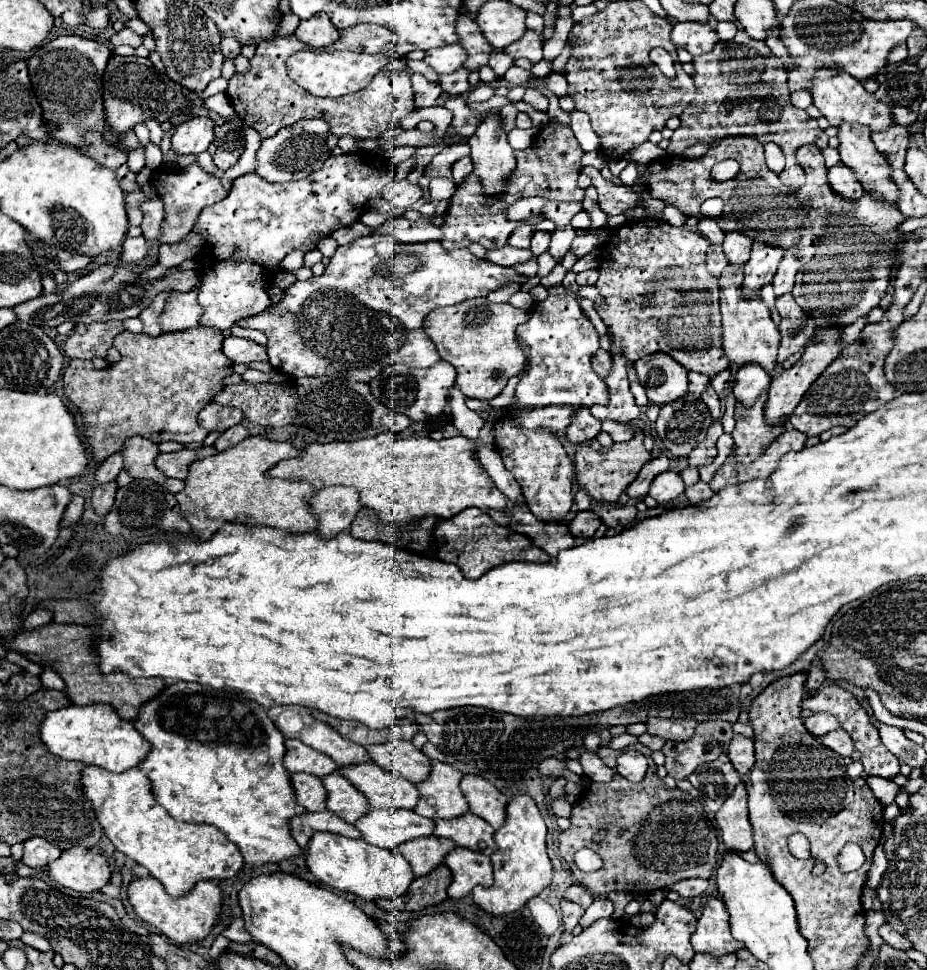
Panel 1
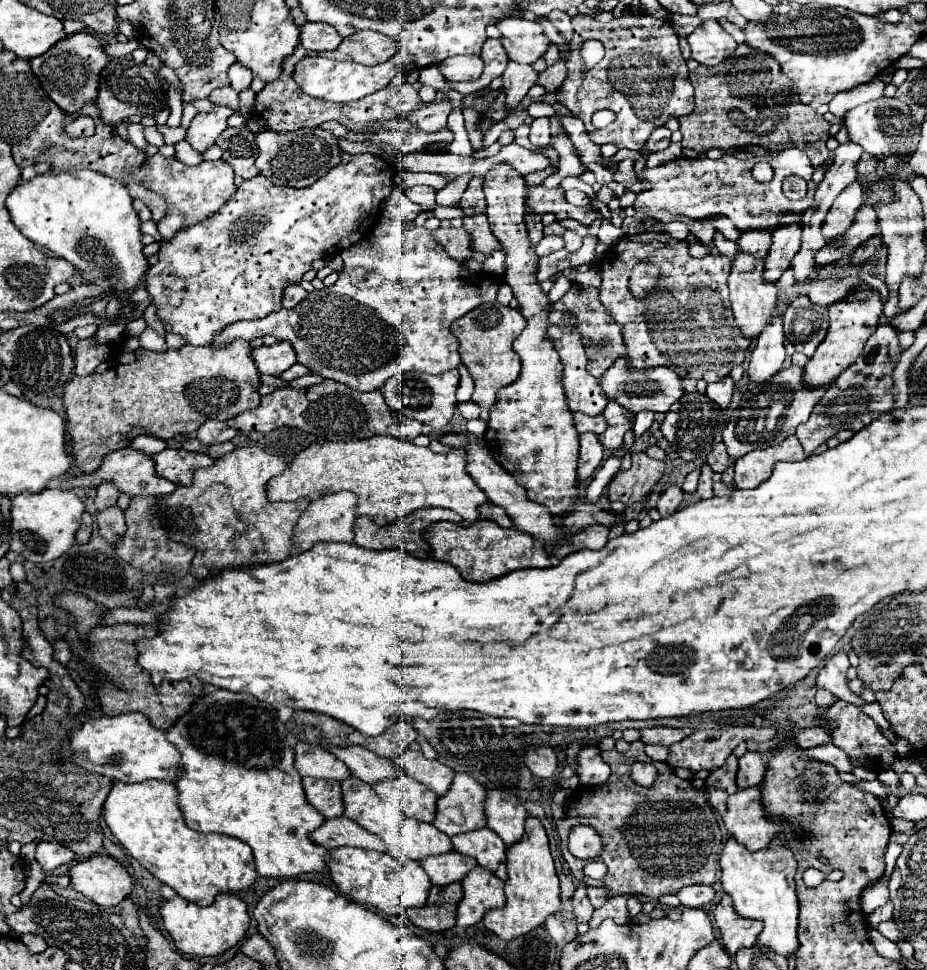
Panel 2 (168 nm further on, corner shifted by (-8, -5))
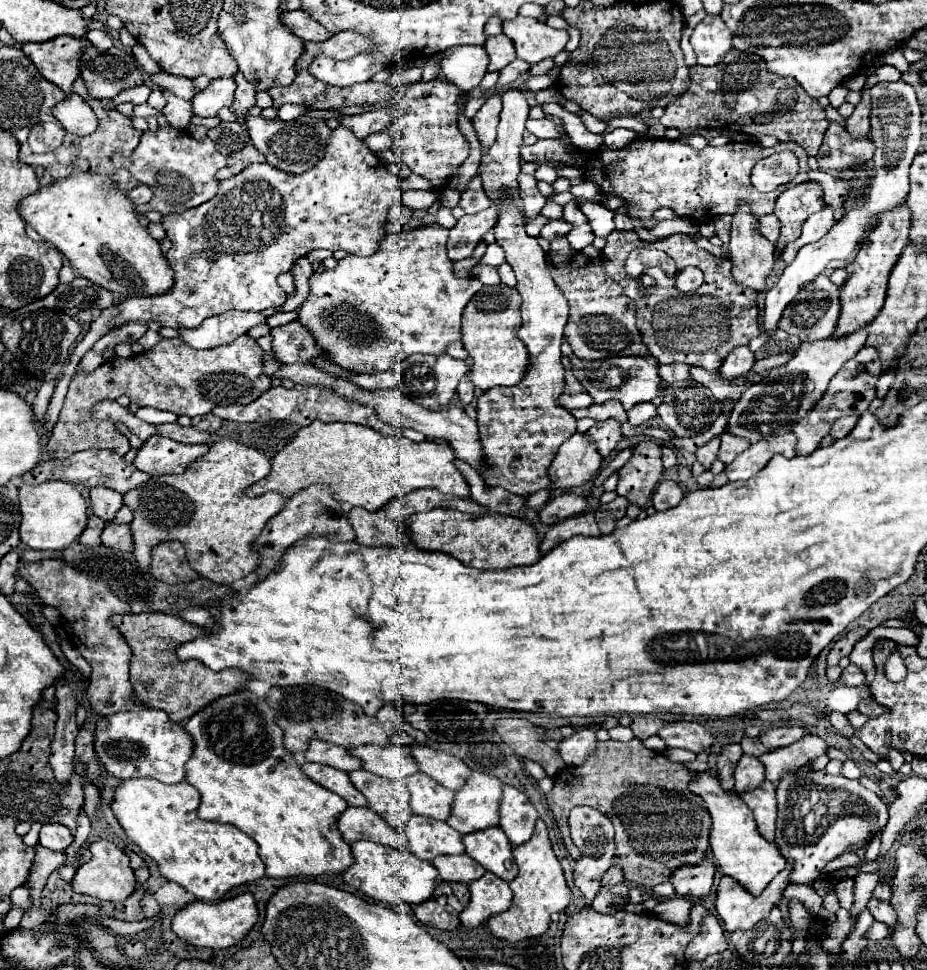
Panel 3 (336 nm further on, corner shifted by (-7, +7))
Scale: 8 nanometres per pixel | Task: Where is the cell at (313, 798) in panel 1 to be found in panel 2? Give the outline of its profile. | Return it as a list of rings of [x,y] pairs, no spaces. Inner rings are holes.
[[[304,777],[302,785],[304,785],[304,793],[306,793],[310,805],[314,805],[326,819],[340,817],[344,813],[340,781]]]

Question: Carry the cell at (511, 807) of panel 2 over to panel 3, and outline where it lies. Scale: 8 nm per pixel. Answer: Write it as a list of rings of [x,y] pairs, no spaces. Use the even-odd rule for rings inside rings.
[[[503,785],[503,799],[499,805],[499,827],[505,831],[513,845],[521,845],[529,841],[535,829],[535,821],[539,819],[537,809],[527,799],[525,793],[511,785]]]

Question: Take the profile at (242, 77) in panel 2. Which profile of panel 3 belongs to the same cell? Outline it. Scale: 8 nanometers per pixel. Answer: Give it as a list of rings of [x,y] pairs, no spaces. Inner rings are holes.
[[[239,71],[237,75],[233,75],[237,89],[235,89],[235,103],[231,107],[231,111],[237,111],[239,115],[245,115],[253,105],[255,105],[255,87],[251,85],[249,79],[243,77],[243,73]]]

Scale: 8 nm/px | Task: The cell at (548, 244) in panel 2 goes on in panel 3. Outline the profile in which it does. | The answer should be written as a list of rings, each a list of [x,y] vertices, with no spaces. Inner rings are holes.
[[[551,219],[551,221],[547,221],[547,225],[541,229],[541,237],[547,239],[547,241],[553,241],[553,239],[557,239],[557,237],[567,235],[571,229],[573,229],[573,227],[571,227],[567,221],[563,221],[563,219]]]

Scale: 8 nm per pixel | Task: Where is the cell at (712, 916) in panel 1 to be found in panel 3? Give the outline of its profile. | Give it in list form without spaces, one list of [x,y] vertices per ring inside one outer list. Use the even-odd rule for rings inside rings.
[[[791,863],[789,869],[783,869],[759,897],[745,893],[745,889],[731,877],[723,877],[717,887],[715,907],[725,929],[733,933],[737,929],[753,929],[759,921],[765,921],[769,911],[775,907],[777,897],[781,897],[783,889],[791,883],[789,873]]]

